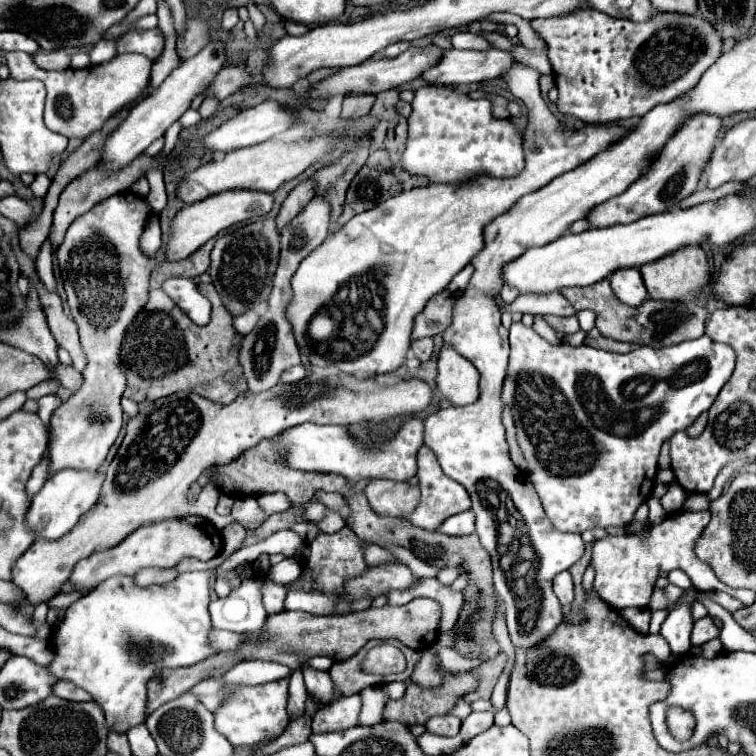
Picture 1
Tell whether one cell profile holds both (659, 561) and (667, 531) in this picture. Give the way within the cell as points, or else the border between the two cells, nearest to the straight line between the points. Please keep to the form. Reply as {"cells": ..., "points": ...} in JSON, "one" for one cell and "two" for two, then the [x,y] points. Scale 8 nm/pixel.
{"cells":"one","points":[[663,546]]}

